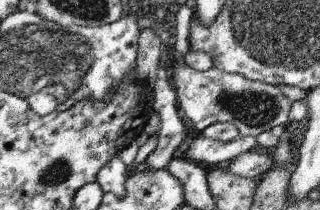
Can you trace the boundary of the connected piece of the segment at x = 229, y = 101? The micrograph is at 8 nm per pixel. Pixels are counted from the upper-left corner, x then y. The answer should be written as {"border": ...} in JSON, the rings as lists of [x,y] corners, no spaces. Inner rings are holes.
{"border":[[[175,57],[172,67],[181,116],[185,121],[189,120],[193,129],[200,134],[209,125],[223,122],[233,123],[241,137],[256,137],[275,126],[288,125],[292,102],[287,96],[283,96],[277,86],[253,81],[242,74],[222,71],[215,67],[203,72],[191,70],[181,57]]]}

